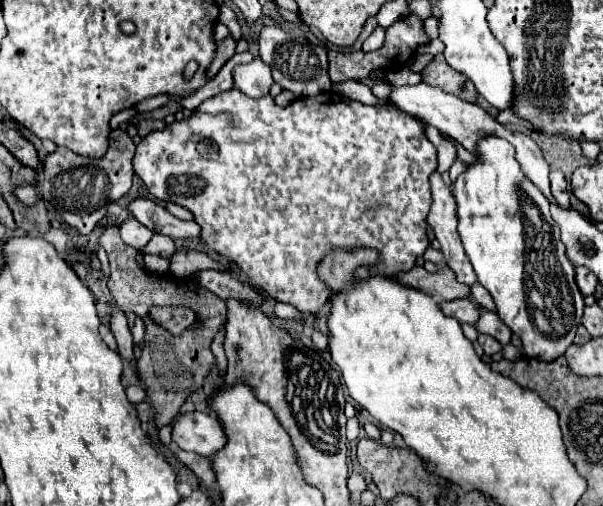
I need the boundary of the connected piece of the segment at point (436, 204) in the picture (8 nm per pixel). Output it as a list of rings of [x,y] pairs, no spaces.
[[[439,173],[431,175],[431,191],[433,191],[433,205],[431,205],[427,223],[435,231],[435,237],[441,245],[441,253],[445,257],[447,267],[455,273],[457,281],[471,287],[473,283],[477,283],[477,275],[465,255],[465,249],[461,245],[461,237],[457,233],[455,199],[453,199],[449,187],[443,183]]]

